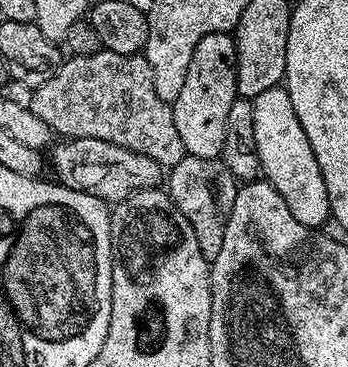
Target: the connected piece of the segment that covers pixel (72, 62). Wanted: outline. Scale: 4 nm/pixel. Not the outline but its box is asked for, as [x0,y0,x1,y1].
[30,49,187,169]

